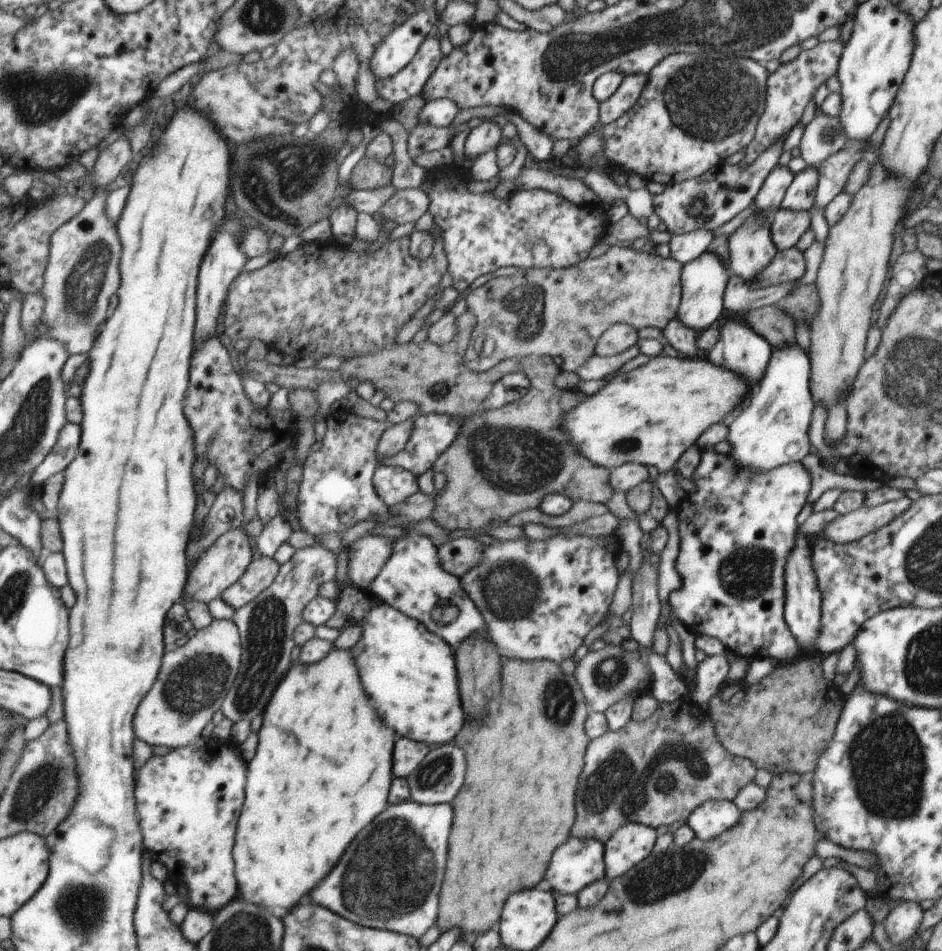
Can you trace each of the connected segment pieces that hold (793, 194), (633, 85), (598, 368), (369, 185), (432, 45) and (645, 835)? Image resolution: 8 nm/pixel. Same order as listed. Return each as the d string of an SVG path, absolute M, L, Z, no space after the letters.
M806 166L802 171L796 173L782 200L781 208L809 211L816 198L818 171L818 168L814 166Z
M625 75L618 90L608 100L599 103L600 127L618 120L622 114L628 112L636 104L640 94L642 94L642 90L644 90L644 86L648 82L648 75Z
M634 344L628 350L613 357L602 358L601 356L592 356L575 373L580 380L604 379L604 376L620 371L621 366L624 366L626 362L630 362L630 360L636 358L639 354L638 345Z
M364 157L354 168L351 182L356 191L382 188L382 186L391 184L392 176L393 167L391 163Z
M437 35L426 37L414 58L398 74L375 82L378 96L386 103L391 102L393 106L412 96L418 96L443 58L440 38Z
M642 823L624 824L605 845L605 871L609 881L626 875L652 855L656 830Z

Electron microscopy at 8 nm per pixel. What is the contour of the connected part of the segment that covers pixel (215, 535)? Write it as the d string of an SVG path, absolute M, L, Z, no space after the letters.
M226 486L217 496L202 534L190 542L189 562L198 562L230 530L244 524L244 492Z

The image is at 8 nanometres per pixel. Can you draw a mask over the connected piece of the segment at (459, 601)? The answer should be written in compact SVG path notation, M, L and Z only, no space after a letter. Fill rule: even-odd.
M408 533L394 538L392 556L388 558L381 572L378 572L370 590L382 602L387 602L398 609L398 612L406 613L406 616L413 617L414 620L422 620L426 628L434 630L436 636L441 636L442 640L448 640L454 648L474 632L478 632L480 636L486 634L480 610L476 608L470 596L462 590L459 578L442 568L440 558L438 558L437 544L427 536ZM443 603L452 604L458 608L458 616L446 626L440 626L432 620L432 610Z

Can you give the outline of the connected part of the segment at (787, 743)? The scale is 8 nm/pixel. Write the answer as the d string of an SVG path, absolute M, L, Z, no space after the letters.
M801 654L790 662L777 664L762 682L747 686L744 698L735 705L724 702L720 694L712 696L707 714L722 744L735 756L746 756L757 769L772 774L784 770L810 774L818 756L834 738L845 703L841 690L823 676L820 660Z

